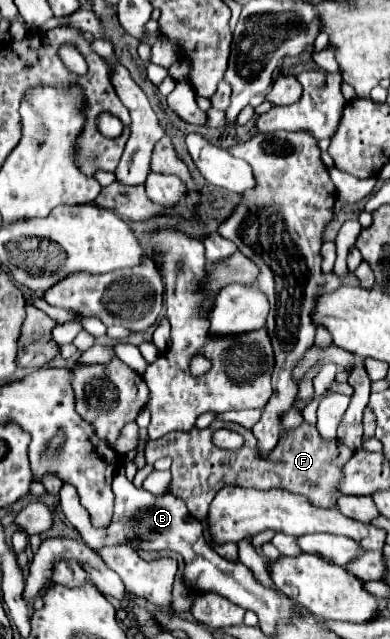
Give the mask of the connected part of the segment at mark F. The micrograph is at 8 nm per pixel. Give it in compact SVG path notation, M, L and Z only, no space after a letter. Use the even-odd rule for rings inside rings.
M303 420L297 430L285 430L275 446L275 452L269 452L269 456L261 454L257 450L257 438L249 428L239 426L239 434L245 438L245 446L239 452L225 452L211 442L215 426L207 428L193 428L189 432L169 432L167 436L159 440L149 440L145 444L145 458L161 458L169 456L173 458L171 474L173 480L169 484L169 494L185 500L189 512L205 520L207 510L215 494L223 486L243 486L243 488L283 488L289 492L303 494L309 502L315 502L317 508L335 508L337 500L343 496L337 488L339 480L343 478L343 466L353 456L351 450L345 450L345 444L339 438L323 440L319 436L319 430L315 424L309 424Z

